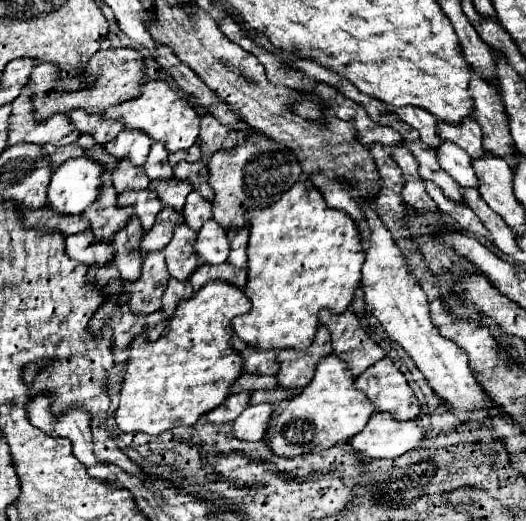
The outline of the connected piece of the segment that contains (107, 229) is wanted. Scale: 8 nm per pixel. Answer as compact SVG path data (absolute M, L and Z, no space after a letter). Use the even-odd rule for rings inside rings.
M105 178L103 182L105 186L103 186L99 200L105 200L107 204L105 202L101 204L97 200L97 204L89 212L85 212L85 218L89 218L97 240L109 240L117 232L117 228L121 228L121 224L125 224L125 220L129 220L131 216L131 212L125 212L117 206L117 192L111 180ZM99 206L107 206L107 208L99 208Z

